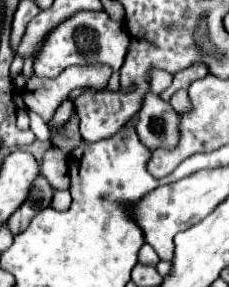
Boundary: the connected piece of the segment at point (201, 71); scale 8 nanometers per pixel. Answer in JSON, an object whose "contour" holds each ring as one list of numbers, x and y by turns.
{"contour":[[196,63,193,66,184,69,174,75,174,80,171,86,165,90,160,97,164,101,169,101,171,96,180,89,188,89,189,85,199,79,203,78,208,74,208,68,206,65]]}

